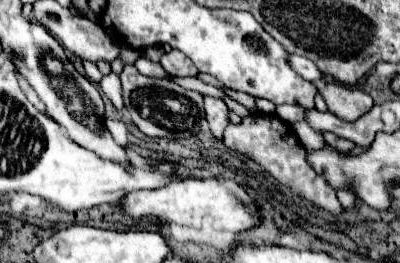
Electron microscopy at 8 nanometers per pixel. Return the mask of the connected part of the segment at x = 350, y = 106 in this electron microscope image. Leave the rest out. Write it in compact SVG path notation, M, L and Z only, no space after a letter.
M326 84L320 94L324 96L328 110L342 120L354 122L368 112L368 94L362 90L350 90L342 84Z

